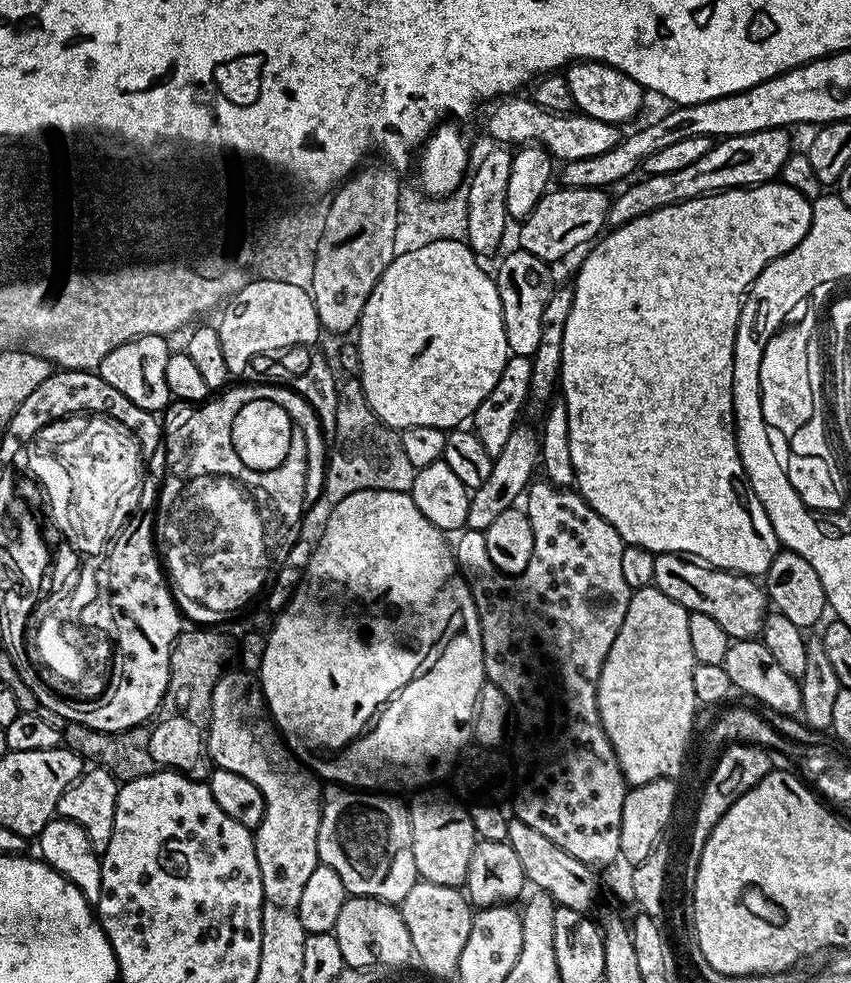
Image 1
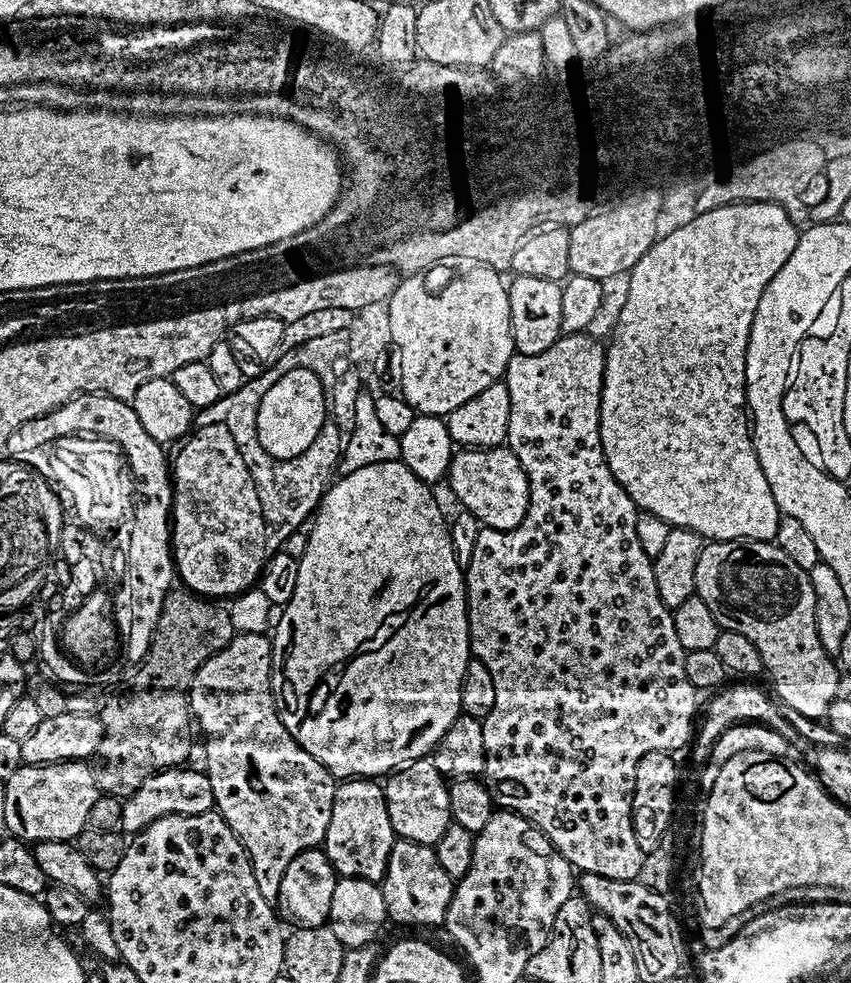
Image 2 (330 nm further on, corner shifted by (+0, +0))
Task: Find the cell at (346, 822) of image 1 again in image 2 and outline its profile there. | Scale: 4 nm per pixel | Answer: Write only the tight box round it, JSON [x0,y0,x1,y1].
[322,778,397,881]

